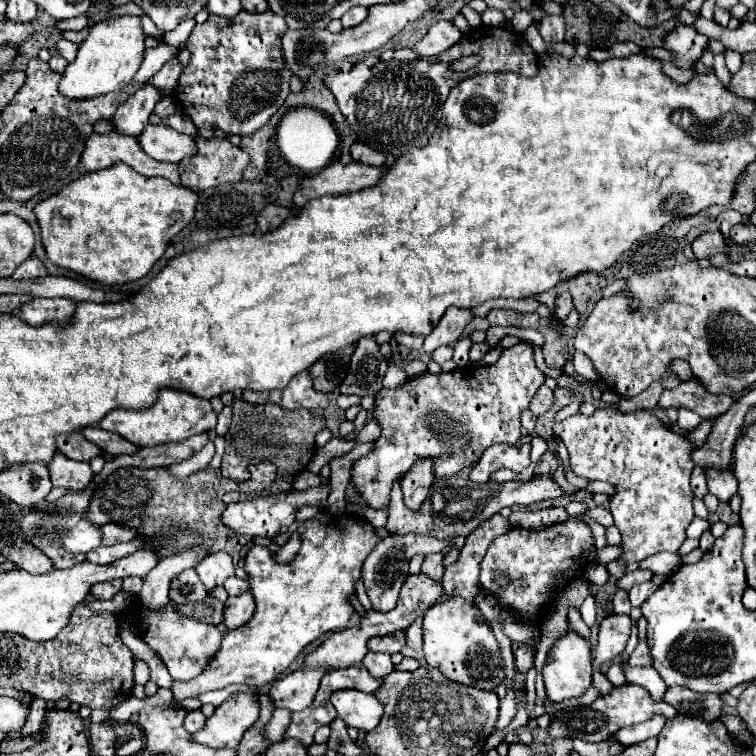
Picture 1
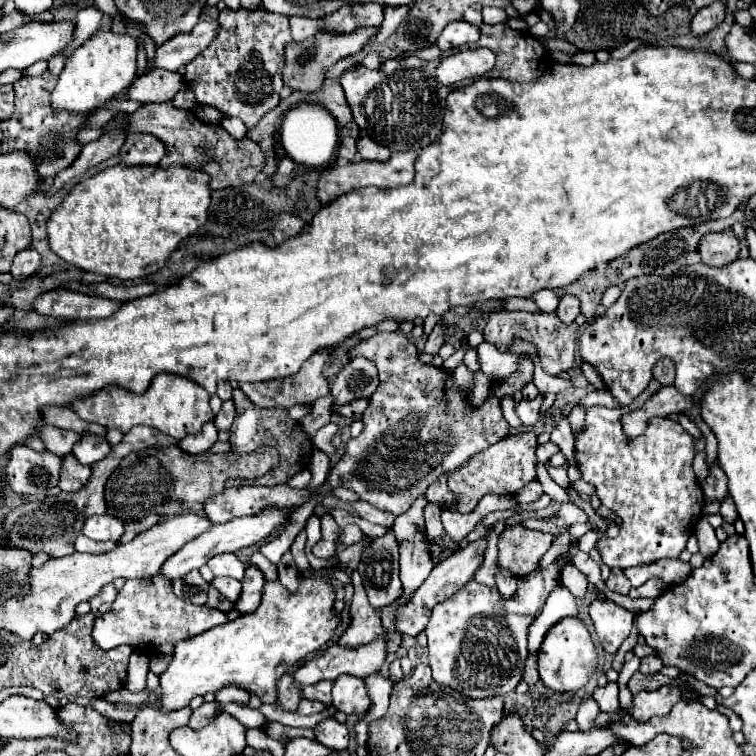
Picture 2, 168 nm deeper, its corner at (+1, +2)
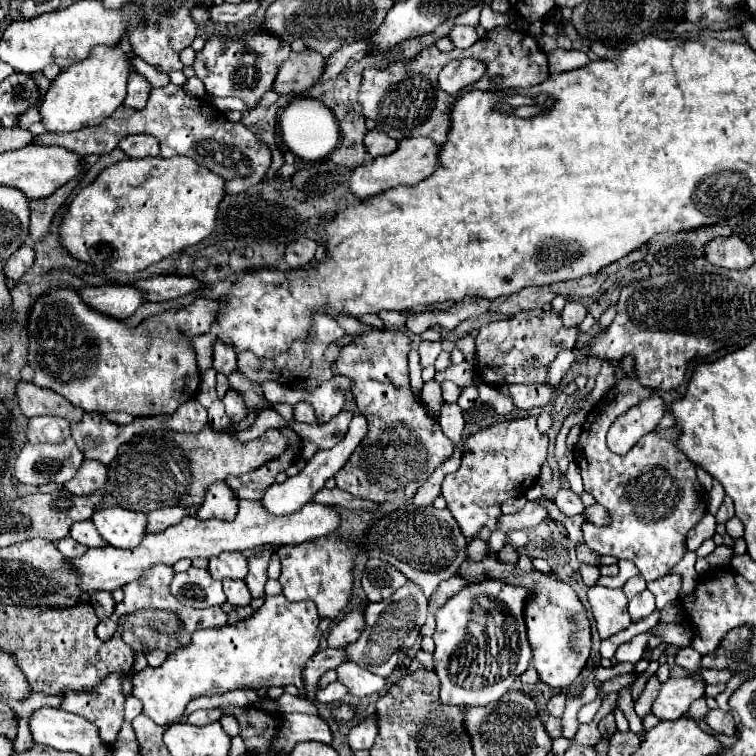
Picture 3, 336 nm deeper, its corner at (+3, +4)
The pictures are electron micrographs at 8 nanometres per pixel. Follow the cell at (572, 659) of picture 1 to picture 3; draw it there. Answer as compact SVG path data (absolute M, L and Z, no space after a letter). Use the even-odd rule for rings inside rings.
M488 553L484 561L466 559L464 565L460 565L458 575L464 577L468 583L480 583L490 577L490 579L502 579L504 583L510 585L528 587L532 595L528 597L528 605L524 609L524 621L538 677L540 681L544 681L554 689L562 689L574 683L574 679L580 675L590 655L590 621L582 601L568 583L564 583L554 573L542 573L536 569L532 569L526 575L516 575L516 565L502 563L498 559L498 553ZM496 573L502 573L502 577L498 577Z

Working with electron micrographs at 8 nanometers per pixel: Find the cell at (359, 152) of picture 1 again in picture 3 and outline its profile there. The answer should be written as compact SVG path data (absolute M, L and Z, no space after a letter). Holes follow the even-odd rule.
M374 129L364 137L364 145L372 157L382 157L390 155L398 147L398 141L388 137L382 129Z

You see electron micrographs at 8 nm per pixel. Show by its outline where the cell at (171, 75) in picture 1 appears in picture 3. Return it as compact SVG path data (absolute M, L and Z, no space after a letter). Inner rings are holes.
M132 71L128 77L128 95L126 95L124 105L132 107L132 109L144 109L148 95L150 95L150 89L152 89L150 83L140 73Z

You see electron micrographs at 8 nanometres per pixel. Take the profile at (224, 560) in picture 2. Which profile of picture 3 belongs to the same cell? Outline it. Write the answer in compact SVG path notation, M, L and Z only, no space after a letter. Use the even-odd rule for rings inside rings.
M228 551L216 559L210 559L208 571L218 581L222 581L222 579L244 579L248 573L248 565L246 565L246 559L240 551Z

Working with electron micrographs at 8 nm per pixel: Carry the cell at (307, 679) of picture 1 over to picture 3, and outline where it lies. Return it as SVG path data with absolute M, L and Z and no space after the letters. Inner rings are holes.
M412 581L400 587L388 601L368 603L364 609L366 615L364 633L356 643L344 647L348 653L348 661L354 661L380 677L388 677L398 667L402 649L412 647L414 641L420 637L420 625L424 625L426 613L428 613L428 599L424 597L422 589Z

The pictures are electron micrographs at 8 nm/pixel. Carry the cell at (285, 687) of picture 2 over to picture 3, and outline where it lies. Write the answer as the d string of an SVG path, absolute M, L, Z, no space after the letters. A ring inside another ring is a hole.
M320 649L304 667L304 681L306 681L306 699L314 699L318 691L318 679L328 669L336 669L340 663L346 661L344 649Z

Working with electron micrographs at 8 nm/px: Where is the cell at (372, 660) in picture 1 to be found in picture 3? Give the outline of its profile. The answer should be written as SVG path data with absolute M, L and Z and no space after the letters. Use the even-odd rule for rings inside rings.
M370 715L366 719L362 719L356 727L350 729L348 735L348 743L352 751L360 751L360 749L370 749L376 737L376 715Z

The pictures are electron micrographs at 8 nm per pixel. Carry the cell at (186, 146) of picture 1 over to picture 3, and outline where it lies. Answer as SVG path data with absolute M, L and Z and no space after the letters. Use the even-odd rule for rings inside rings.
M132 135L132 137L124 137L120 141L120 149L134 159L140 157L152 157L152 155L160 155L160 147L156 137L152 135Z

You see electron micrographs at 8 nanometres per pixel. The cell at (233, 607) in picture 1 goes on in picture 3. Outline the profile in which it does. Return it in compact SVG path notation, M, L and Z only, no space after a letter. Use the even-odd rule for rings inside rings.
M264 549L264 551L258 551L252 557L248 557L248 577L244 581L246 581L254 599L264 595L264 585L268 581L266 569L268 569L272 553L274 553L272 549Z

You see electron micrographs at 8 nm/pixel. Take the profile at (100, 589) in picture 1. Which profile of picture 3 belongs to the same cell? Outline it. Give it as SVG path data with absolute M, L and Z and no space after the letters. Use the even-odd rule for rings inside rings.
M94 593L92 599L90 599L90 603L92 603L92 607L94 607L94 611L96 611L96 615L100 619L110 617L112 609L116 607L116 601L112 599L112 593Z

